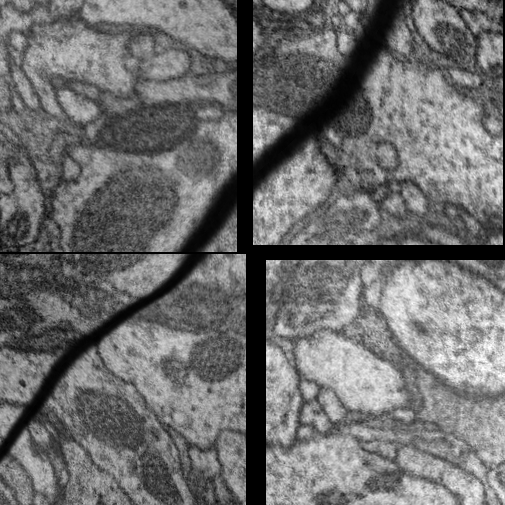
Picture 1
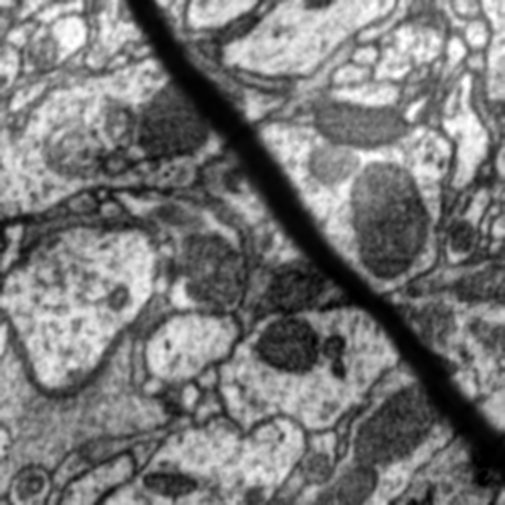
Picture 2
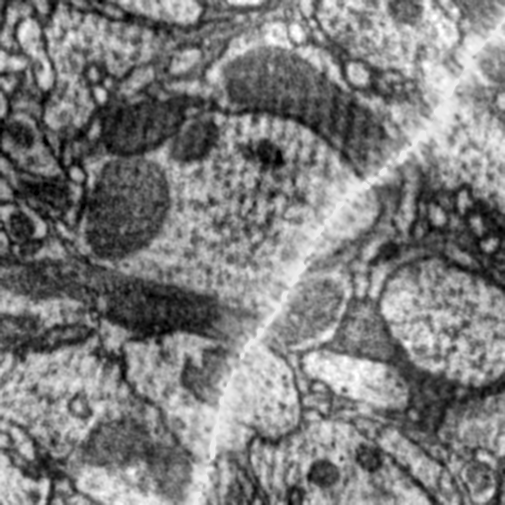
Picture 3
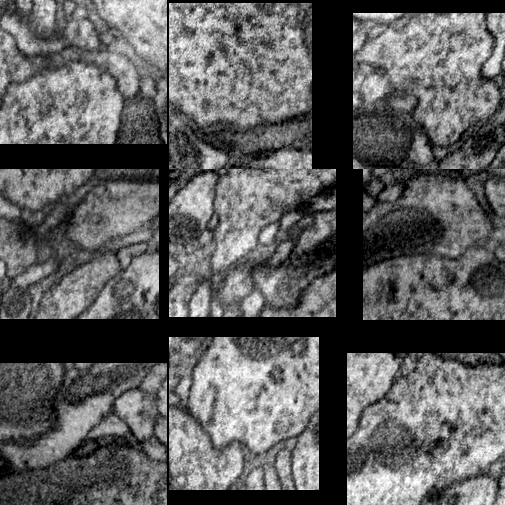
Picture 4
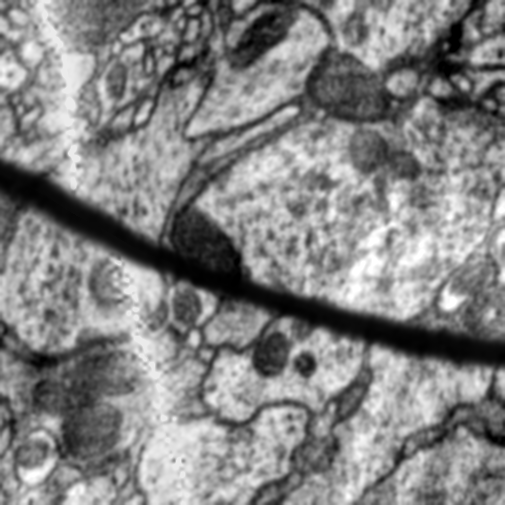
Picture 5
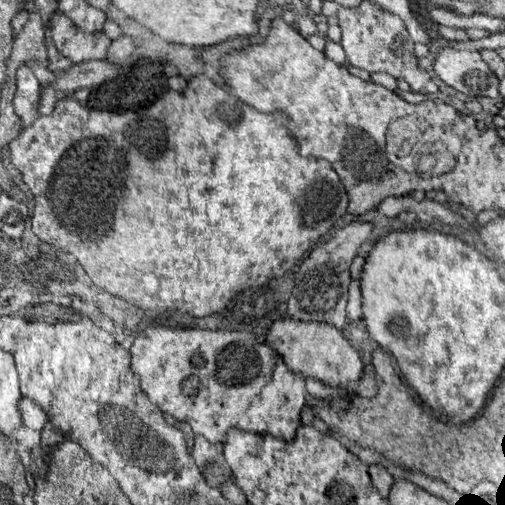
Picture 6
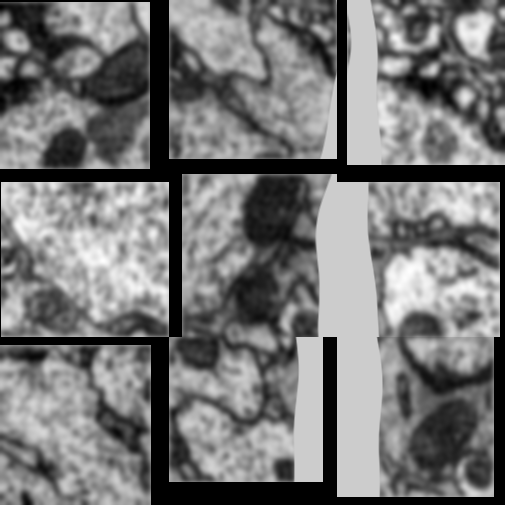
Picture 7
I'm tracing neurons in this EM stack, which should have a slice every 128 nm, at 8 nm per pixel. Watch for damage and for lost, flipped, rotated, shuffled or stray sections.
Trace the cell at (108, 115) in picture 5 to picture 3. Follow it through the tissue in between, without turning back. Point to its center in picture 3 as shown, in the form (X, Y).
(374, 7)

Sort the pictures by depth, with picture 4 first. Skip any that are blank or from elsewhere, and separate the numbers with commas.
4, 3, 1, 2, 6, 7, 5

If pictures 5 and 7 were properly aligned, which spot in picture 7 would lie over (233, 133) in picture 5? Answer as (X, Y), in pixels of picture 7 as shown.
(232, 90)

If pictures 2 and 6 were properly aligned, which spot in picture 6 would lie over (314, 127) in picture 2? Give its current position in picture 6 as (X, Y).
(169, 94)

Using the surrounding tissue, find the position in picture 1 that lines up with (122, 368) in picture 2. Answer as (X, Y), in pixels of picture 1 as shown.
(412, 386)

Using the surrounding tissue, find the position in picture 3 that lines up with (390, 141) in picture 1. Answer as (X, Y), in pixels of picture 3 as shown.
(417, 166)

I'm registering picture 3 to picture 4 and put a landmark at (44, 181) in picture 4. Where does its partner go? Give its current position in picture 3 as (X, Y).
(458, 363)

